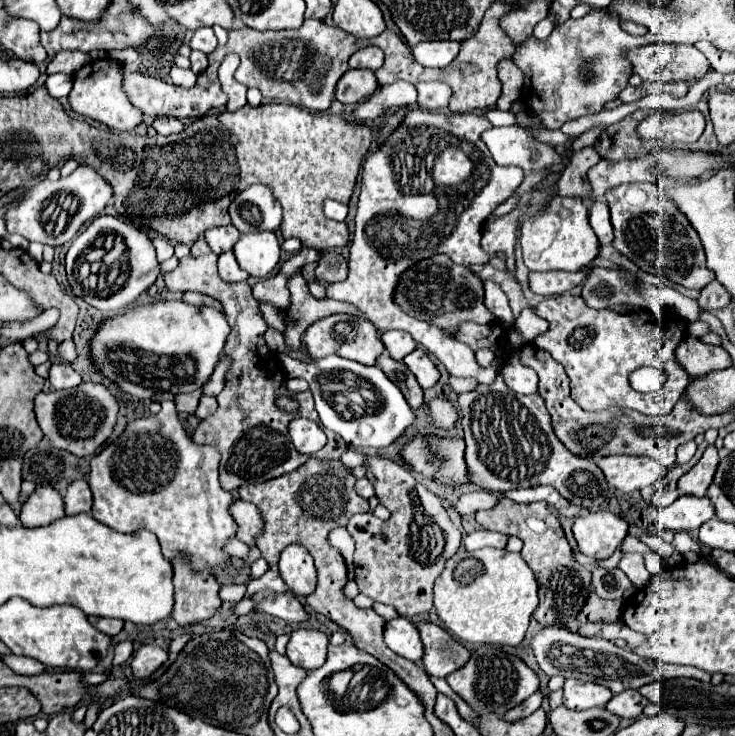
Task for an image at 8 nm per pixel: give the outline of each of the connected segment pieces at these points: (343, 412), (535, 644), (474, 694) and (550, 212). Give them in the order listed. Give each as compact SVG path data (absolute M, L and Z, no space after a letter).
M283 353L279 355L279 363L287 377L301 377L309 383L309 389L315 397L315 409L323 427L341 435L351 449L387 447L393 441L397 441L403 435L403 431L415 421L415 413L405 401L399 387L393 381L389 381L377 365L369 367L337 355L303 361Z
M545 627L533 641L531 647L535 651L539 667L549 675L563 675L567 677L577 677L579 681L591 681L607 687L613 695L621 693L625 689L637 689L645 683L651 683L655 679L665 679L669 677L695 677L699 681L709 683L711 675L707 671L699 671L695 667L677 667L677 665L665 665L657 663L651 667L651 661L639 657L637 653L629 649L619 649L615 643L601 639L601 637L581 637L577 633L565 631L563 627Z
M483 645L471 653L471 659L465 667L451 673L447 677L447 683L451 689L461 695L475 711L479 713L495 713L503 715L511 707L521 705L525 699L529 699L539 689L537 675L515 655L505 653L501 647L495 645Z
M555 195L551 203L521 225L523 261L529 271L581 271L597 257L599 241L589 225L589 209L579 197Z

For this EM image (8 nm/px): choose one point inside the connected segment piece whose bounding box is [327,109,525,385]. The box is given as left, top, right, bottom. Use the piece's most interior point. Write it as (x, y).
(428, 189)

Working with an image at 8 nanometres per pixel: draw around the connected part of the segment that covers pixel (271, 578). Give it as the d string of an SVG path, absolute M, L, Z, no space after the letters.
M267 571L267 573L265 573L265 575L261 575L259 579L253 579L253 581L249 581L245 597L251 597L251 595L253 595L255 591L259 591L259 589L287 591L287 587L283 585L283 579L281 579L281 575L279 575L279 573L275 573L275 571Z

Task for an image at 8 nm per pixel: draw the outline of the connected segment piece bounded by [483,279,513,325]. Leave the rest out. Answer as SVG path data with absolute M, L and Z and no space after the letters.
M483 279L483 287L485 287L485 307L489 311L493 311L493 315L501 317L503 321L507 321L509 325L513 325L513 315L507 303L507 295L501 291L501 287L497 283L493 283L491 279Z

